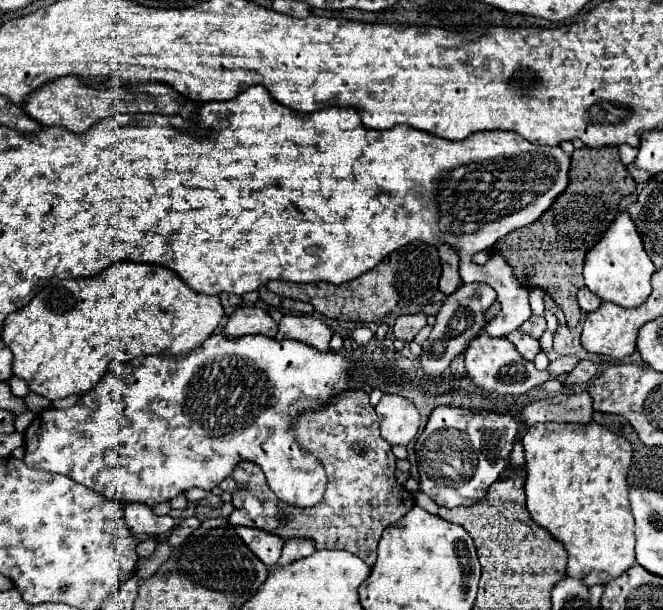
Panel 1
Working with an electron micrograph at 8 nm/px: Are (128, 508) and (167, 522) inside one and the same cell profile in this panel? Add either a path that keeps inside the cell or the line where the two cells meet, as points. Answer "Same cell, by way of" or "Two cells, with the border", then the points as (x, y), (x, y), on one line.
Same cell, by way of (141, 513), (157, 529)

